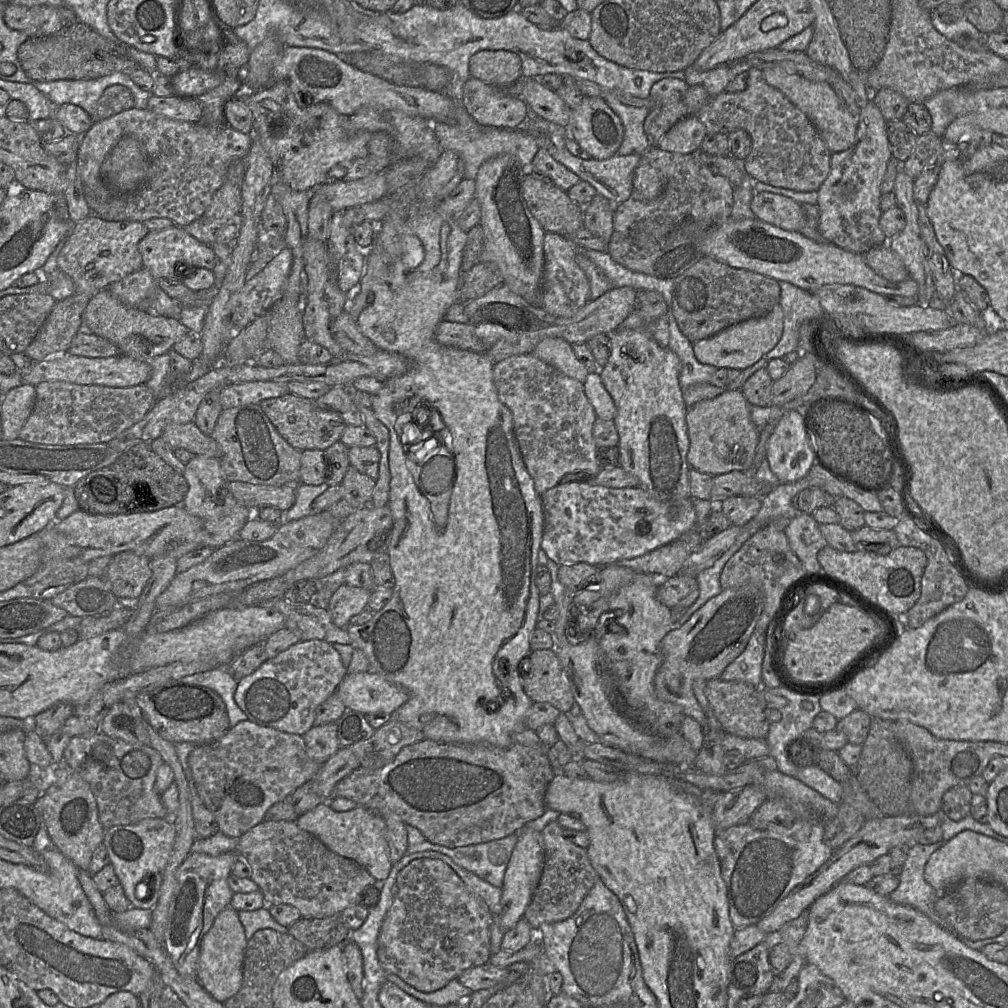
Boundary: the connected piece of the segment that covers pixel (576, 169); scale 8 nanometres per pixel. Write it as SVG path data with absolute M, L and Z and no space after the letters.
M549 138L549 145L541 148L547 149L549 154L558 162L566 166L569 170L574 172L583 181L590 183L597 191L597 193L614 204L620 204L628 200L633 192L633 176L636 167L638 166L641 156L637 154L629 155L613 155L610 158L598 159L581 159L574 156L562 143L553 138Z

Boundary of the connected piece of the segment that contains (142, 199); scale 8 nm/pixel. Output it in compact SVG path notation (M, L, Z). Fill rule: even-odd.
M132 108L93 123L81 136L77 169L91 215L109 222L167 218L183 228L200 218L210 205L213 194L226 181L230 164L249 153L253 135L229 125L215 126L167 118L148 109ZM125 135L137 137L145 145L150 167L143 183L125 195L110 190L101 178L100 167L111 150Z

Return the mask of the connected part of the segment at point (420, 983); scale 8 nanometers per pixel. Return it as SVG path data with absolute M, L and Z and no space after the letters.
M438 859L412 861L398 874L392 903L382 923L377 956L382 968L421 992L434 992L457 979L465 970L485 965L491 957L490 926L495 916L484 900L469 889L457 874Z

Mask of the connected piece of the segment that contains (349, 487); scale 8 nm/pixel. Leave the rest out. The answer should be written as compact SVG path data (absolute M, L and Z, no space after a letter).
M349 466L342 482L343 500L353 508L360 509L370 504L375 488L375 480Z

